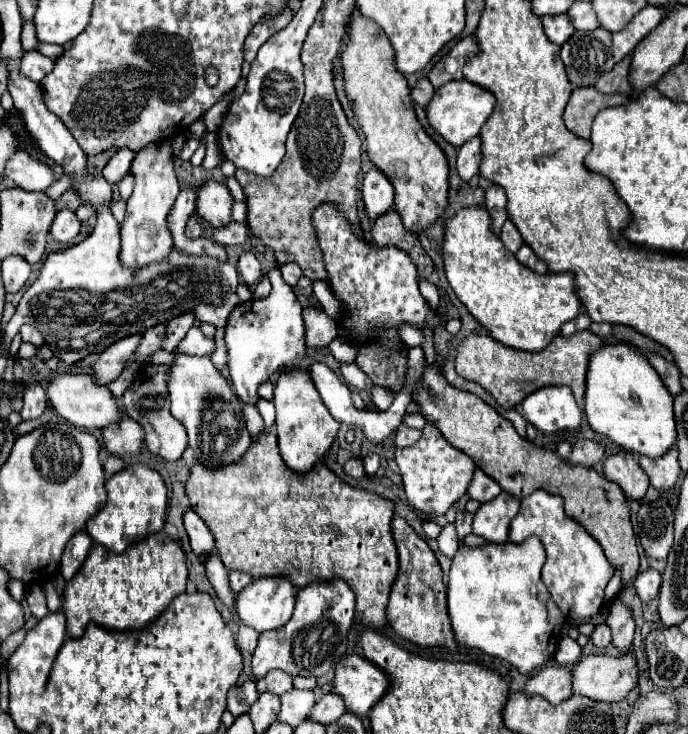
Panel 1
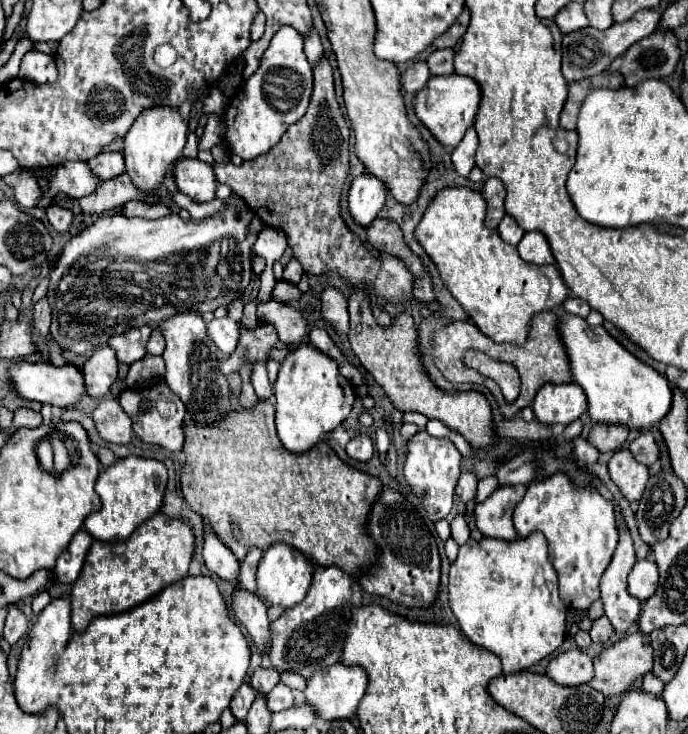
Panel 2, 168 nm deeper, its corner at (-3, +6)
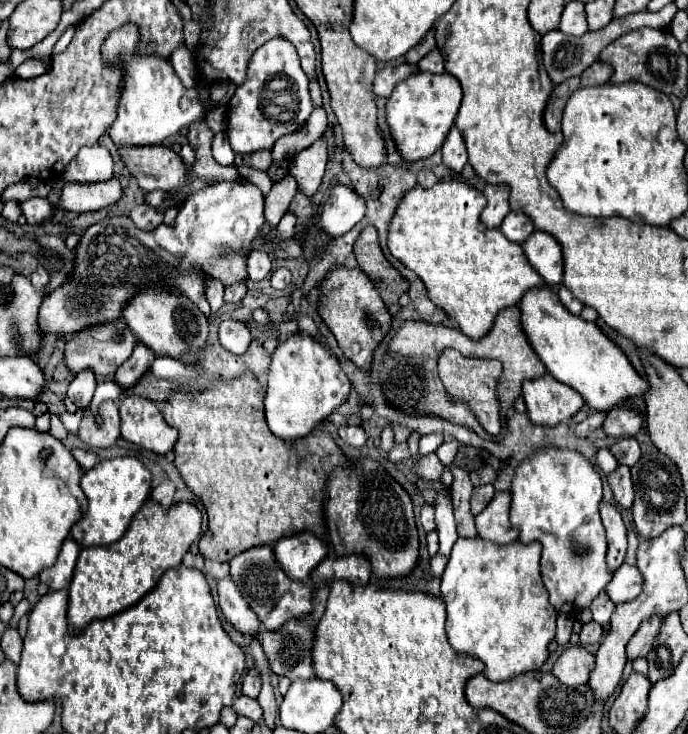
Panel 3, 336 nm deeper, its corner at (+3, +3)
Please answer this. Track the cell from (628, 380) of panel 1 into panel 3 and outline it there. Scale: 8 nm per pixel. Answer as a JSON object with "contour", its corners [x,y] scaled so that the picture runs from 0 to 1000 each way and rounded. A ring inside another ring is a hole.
{"contour":[[[792,388],[769,394],[751,418],[757,424],[757,448],[781,486],[792,495],[792,503],[810,519],[842,533],[862,557],[888,560],[900,552],[900,546],[938,538],[943,530],[938,516],[917,500],[903,473],[876,456],[865,437],[850,437],[827,426],[804,394]]]}

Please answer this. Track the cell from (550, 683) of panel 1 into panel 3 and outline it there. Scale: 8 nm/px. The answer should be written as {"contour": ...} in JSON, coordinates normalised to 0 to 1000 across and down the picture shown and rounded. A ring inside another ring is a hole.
{"contour":[[[827,881],[810,898],[804,920],[818,933],[839,936],[839,933],[853,933],[862,909],[865,909],[865,895],[850,881]]]}

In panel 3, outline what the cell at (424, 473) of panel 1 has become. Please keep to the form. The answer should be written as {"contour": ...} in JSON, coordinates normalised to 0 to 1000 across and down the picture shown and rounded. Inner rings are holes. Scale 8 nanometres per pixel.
{"contour":[[[615,688],[612,693],[612,715],[618,721],[618,726],[629,723],[632,721],[632,699],[629,699],[629,688]]]}

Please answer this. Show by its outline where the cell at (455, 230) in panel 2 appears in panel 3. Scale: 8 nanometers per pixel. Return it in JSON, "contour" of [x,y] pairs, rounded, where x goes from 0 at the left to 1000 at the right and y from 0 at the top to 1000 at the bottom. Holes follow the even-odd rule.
{"contour":[[[667,244],[635,247],[626,257],[603,252],[583,268],[565,304],[563,323],[563,337],[568,347],[615,383],[624,407],[658,437],[664,437],[667,448],[685,462],[699,462],[699,456],[708,456],[717,435],[722,432],[722,424],[751,416],[763,396],[789,386],[786,375],[781,375],[781,369],[775,369],[775,364],[766,358],[760,337],[754,331],[740,328],[725,312],[708,312],[696,301],[705,277],[708,274],[699,260]]]}

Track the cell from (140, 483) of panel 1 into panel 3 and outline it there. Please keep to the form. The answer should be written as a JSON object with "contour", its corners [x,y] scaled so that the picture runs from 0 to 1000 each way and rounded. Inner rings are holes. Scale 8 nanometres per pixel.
{"contour":[[[167,623],[144,628],[118,650],[118,666],[126,677],[126,699],[103,718],[103,732],[118,745],[156,743],[176,734],[193,702],[205,693],[219,669],[219,644],[196,623]]]}

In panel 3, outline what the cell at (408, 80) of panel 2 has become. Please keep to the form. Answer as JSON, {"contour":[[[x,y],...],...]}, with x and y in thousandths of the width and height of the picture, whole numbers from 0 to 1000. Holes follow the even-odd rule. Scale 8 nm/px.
{"contour":[[[592,86],[583,89],[560,89],[545,99],[545,110],[542,110],[542,127],[548,132],[563,132],[568,129],[571,119],[577,113],[583,113],[583,108],[592,108],[594,102],[600,102],[606,97],[606,91],[594,91]]]}

